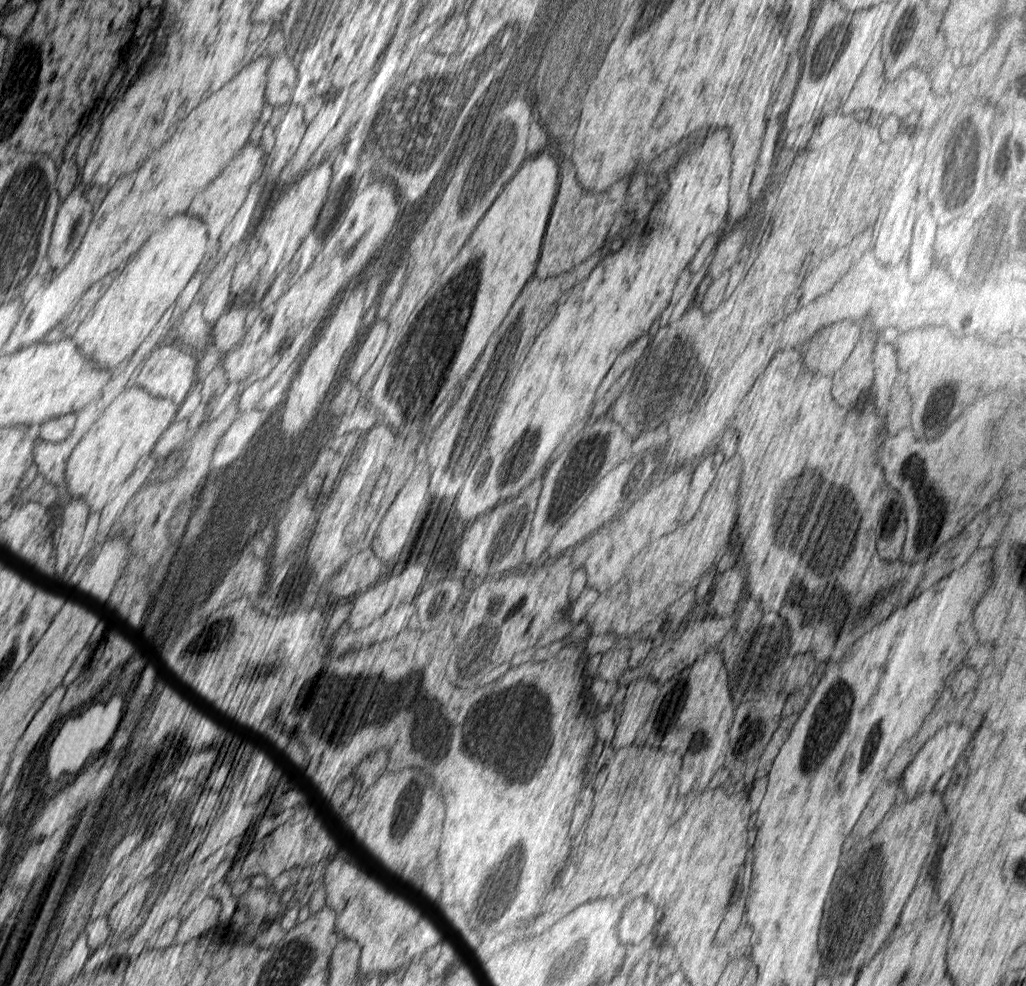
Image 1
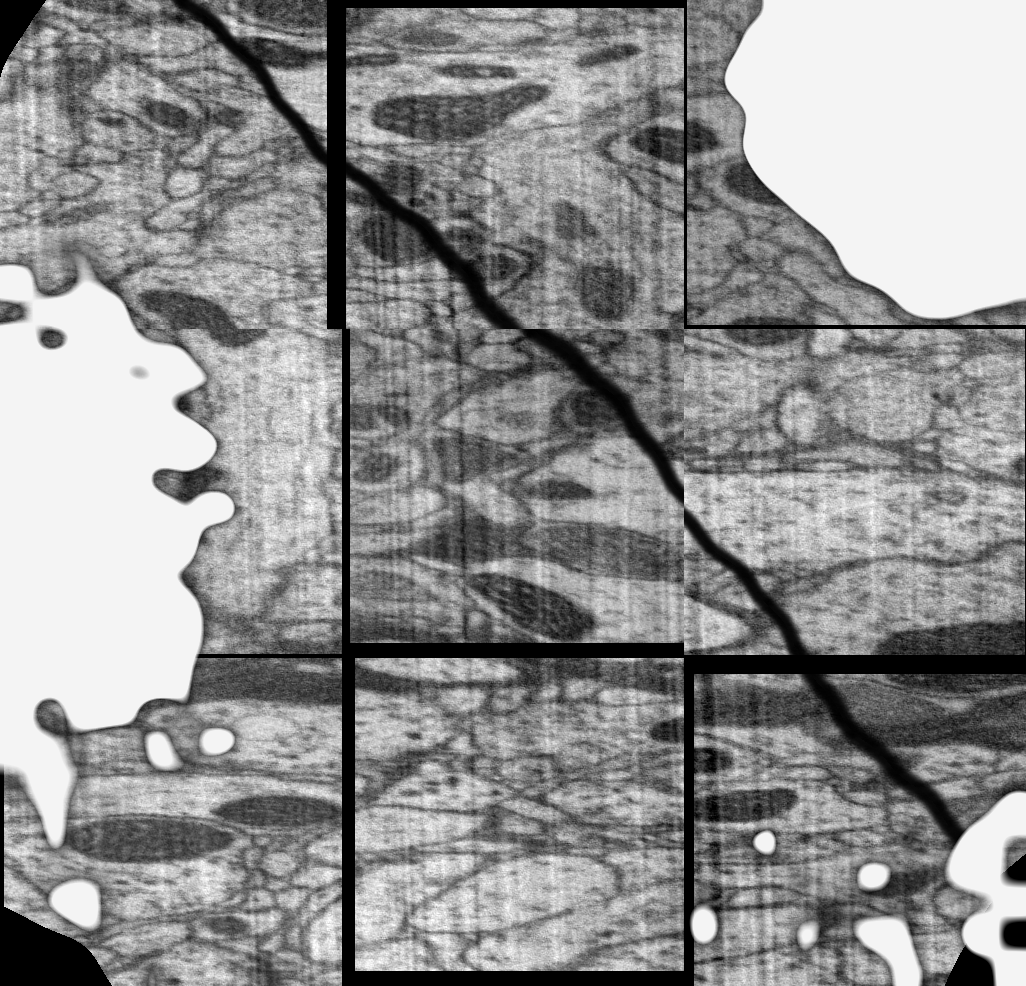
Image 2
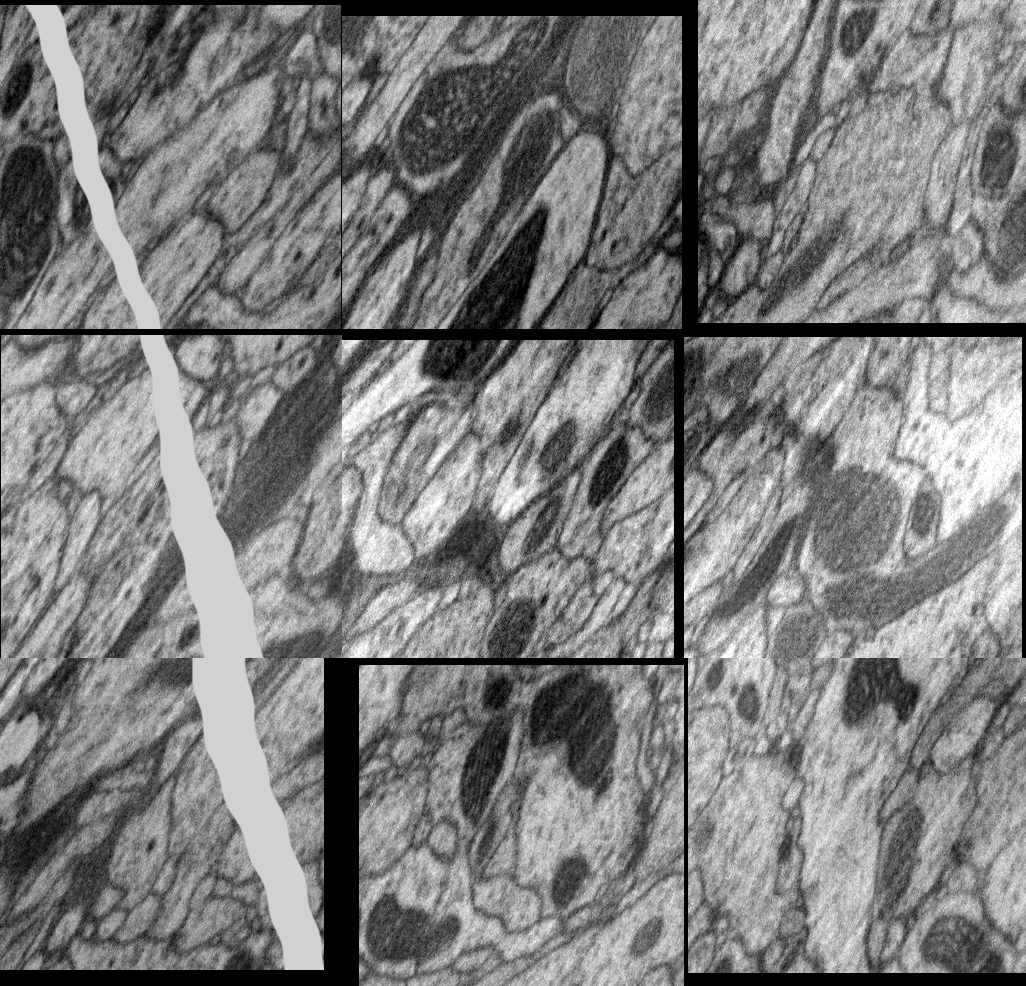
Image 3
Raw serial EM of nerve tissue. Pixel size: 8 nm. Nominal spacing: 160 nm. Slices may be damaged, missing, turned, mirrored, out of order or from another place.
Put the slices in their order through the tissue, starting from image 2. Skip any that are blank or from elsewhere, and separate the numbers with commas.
2, 1, 3

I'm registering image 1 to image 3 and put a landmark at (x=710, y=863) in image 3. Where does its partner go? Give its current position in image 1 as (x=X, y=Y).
(x=674, y=890)

